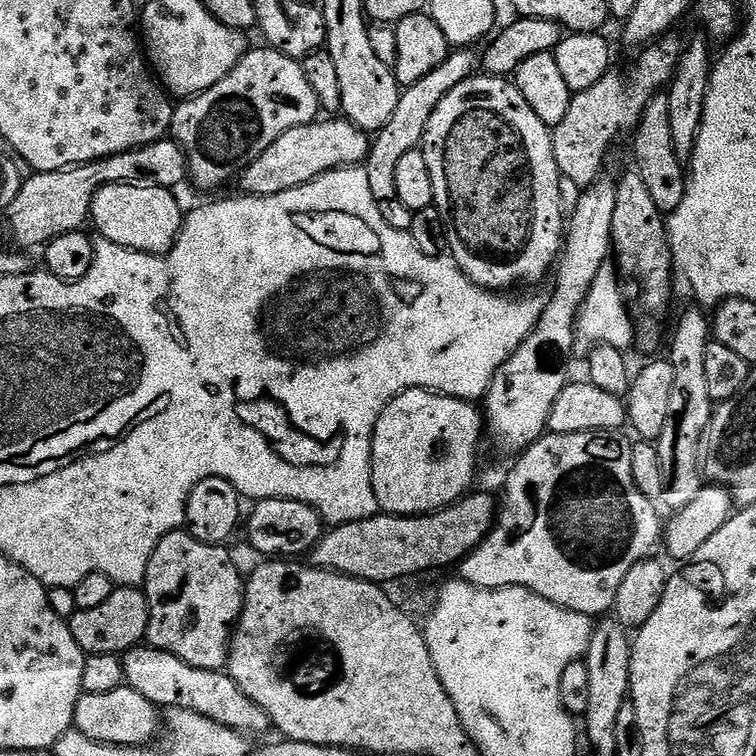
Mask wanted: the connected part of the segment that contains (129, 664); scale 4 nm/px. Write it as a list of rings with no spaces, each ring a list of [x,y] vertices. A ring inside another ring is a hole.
[[[151,646],[131,648],[129,652],[123,653],[122,659],[125,685],[138,690],[138,694],[156,705],[157,709],[194,710],[194,714],[202,714],[202,718],[210,718],[218,722],[218,726],[230,726],[230,730],[249,738],[273,731],[266,710],[262,710],[258,702],[246,698],[238,682],[234,682],[227,671],[198,670],[182,662],[182,658]]]

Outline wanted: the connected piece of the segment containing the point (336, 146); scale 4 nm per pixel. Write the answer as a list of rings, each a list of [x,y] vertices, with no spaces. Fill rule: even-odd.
[[[323,118],[310,124],[286,130],[238,177],[243,191],[250,196],[273,196],[291,188],[302,186],[314,178],[335,168],[354,168],[363,165],[368,159],[370,147],[369,133],[364,132],[347,118]],[[340,119],[340,120],[336,120]]]

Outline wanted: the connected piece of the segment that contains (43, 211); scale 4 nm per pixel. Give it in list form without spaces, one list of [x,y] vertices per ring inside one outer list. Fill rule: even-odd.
[[[165,138],[135,148],[122,154],[107,156],[89,164],[78,164],[57,172],[36,172],[21,183],[14,202],[8,208],[8,232],[17,249],[39,249],[62,234],[79,232],[89,223],[92,214],[94,194],[102,186],[133,184],[134,186],[154,186],[155,188],[179,189],[183,180],[189,179],[188,159],[180,145],[171,138]]]

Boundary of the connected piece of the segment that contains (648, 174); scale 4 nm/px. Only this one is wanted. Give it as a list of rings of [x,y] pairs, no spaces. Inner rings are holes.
[[[658,94],[646,106],[644,117],[634,133],[636,139],[635,171],[639,172],[642,182],[650,189],[650,198],[654,198],[654,206],[665,214],[670,214],[682,206],[682,198],[686,194],[688,177],[685,165],[674,154],[674,138],[670,138],[670,102],[667,95]]]

